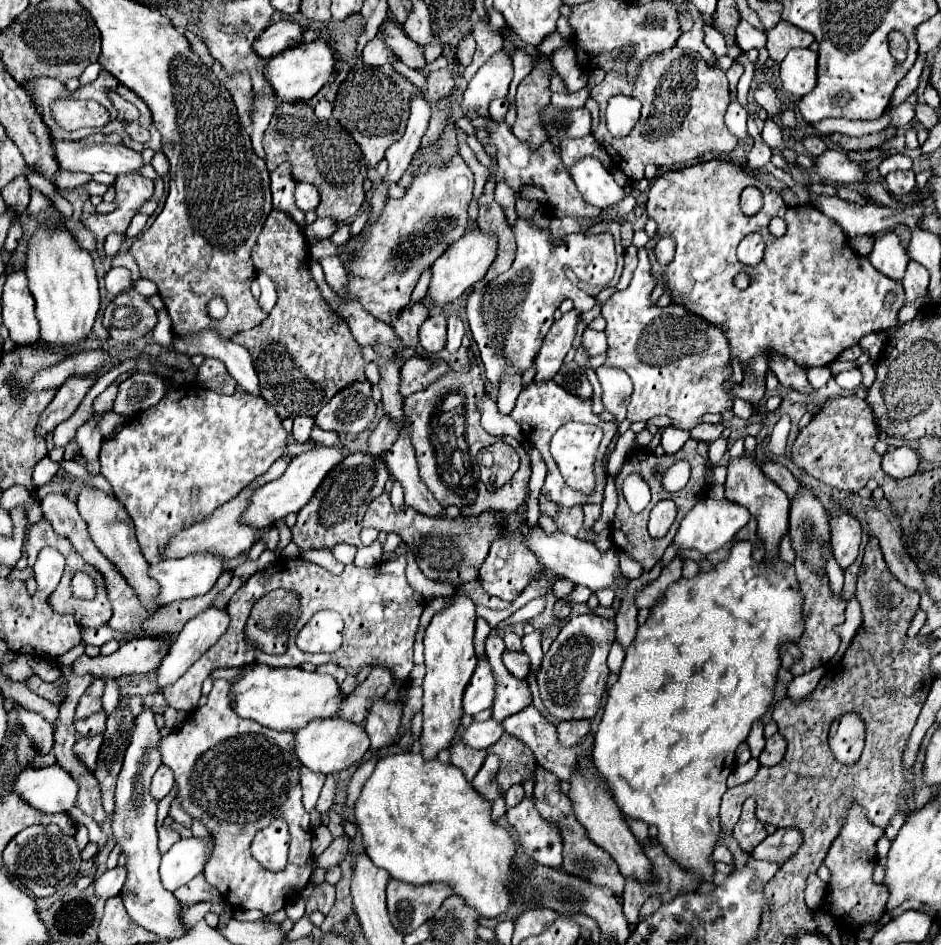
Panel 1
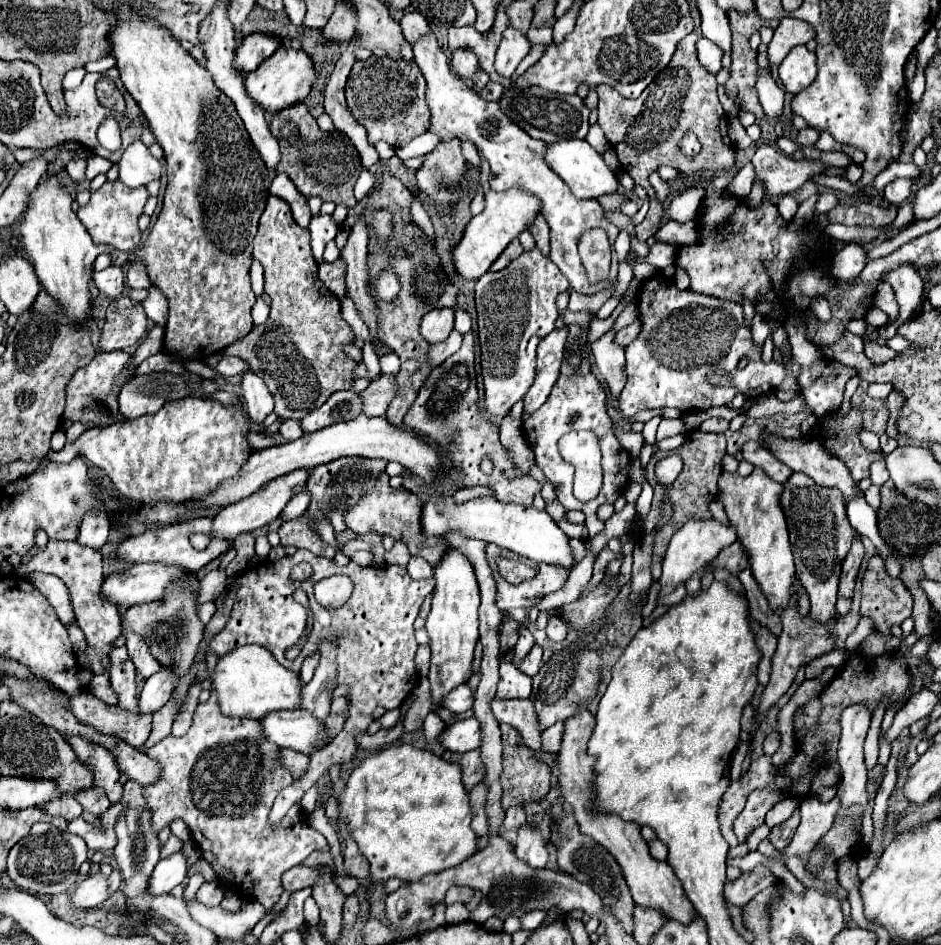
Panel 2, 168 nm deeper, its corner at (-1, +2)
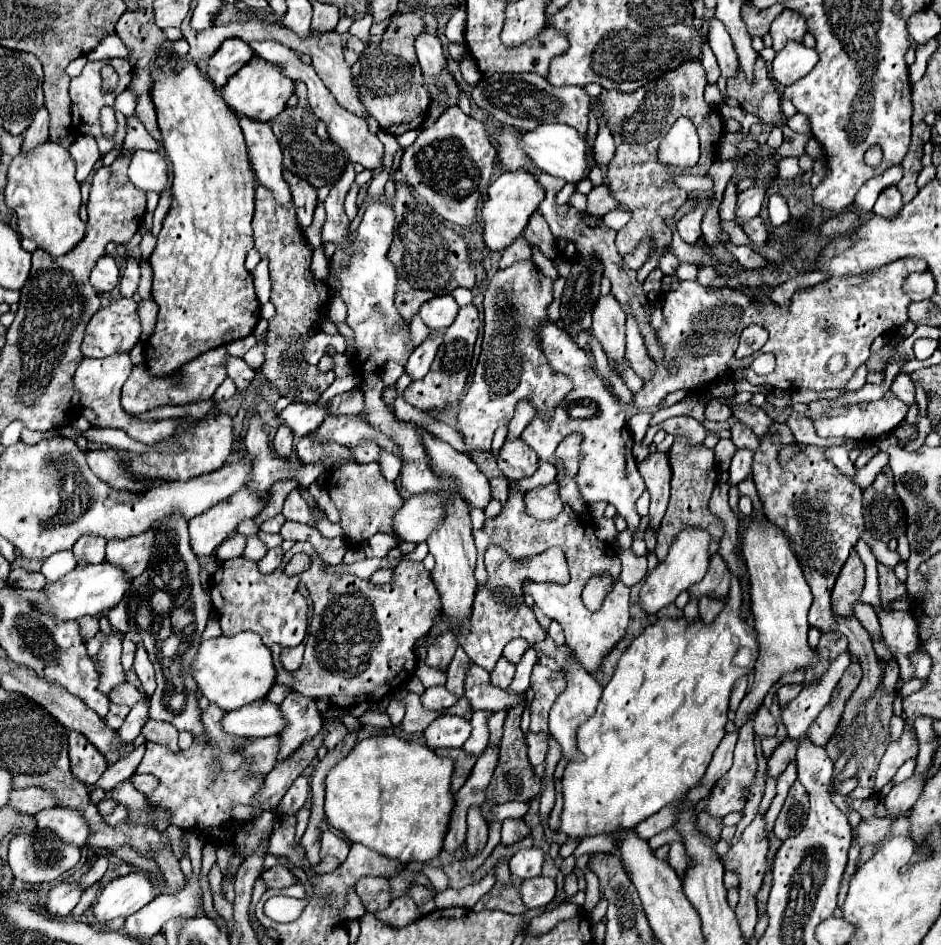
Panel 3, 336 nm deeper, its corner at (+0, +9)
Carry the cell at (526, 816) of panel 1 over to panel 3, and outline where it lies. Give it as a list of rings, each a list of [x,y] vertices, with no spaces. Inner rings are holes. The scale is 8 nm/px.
[[[525,847],[509,859],[511,871],[521,879],[541,875],[541,865],[543,865],[543,851],[539,847]]]

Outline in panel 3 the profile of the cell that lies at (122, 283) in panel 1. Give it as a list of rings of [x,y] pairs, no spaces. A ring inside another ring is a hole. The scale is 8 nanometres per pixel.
[[[111,255],[99,257],[91,271],[91,285],[97,293],[109,293],[119,283],[119,267]]]

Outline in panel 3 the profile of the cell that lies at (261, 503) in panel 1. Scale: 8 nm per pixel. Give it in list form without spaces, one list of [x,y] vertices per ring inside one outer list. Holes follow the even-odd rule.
[[[243,487],[241,491],[237,491],[237,495],[231,495],[227,501],[211,507],[203,515],[189,519],[189,539],[191,539],[191,549],[195,551],[195,555],[199,555],[199,557],[211,555],[215,551],[215,547],[219,547],[225,539],[229,539],[235,533],[237,523],[257,517],[267,507],[269,497],[271,497],[271,491],[261,495],[261,493],[253,491],[251,487]]]

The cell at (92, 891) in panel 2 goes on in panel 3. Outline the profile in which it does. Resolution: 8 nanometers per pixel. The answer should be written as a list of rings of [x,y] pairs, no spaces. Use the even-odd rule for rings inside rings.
[[[59,883],[49,891],[47,899],[47,911],[53,915],[69,915],[75,905],[79,903],[83,893],[83,887],[79,883]]]

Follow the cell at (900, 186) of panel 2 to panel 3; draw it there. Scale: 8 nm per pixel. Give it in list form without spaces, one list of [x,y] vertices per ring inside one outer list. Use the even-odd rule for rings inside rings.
[[[893,185],[893,187],[887,187],[885,191],[881,191],[881,195],[879,195],[873,211],[875,211],[877,215],[883,215],[883,217],[895,217],[895,215],[899,213],[901,205],[903,205],[903,203],[901,203],[901,193],[899,193],[897,187]]]

